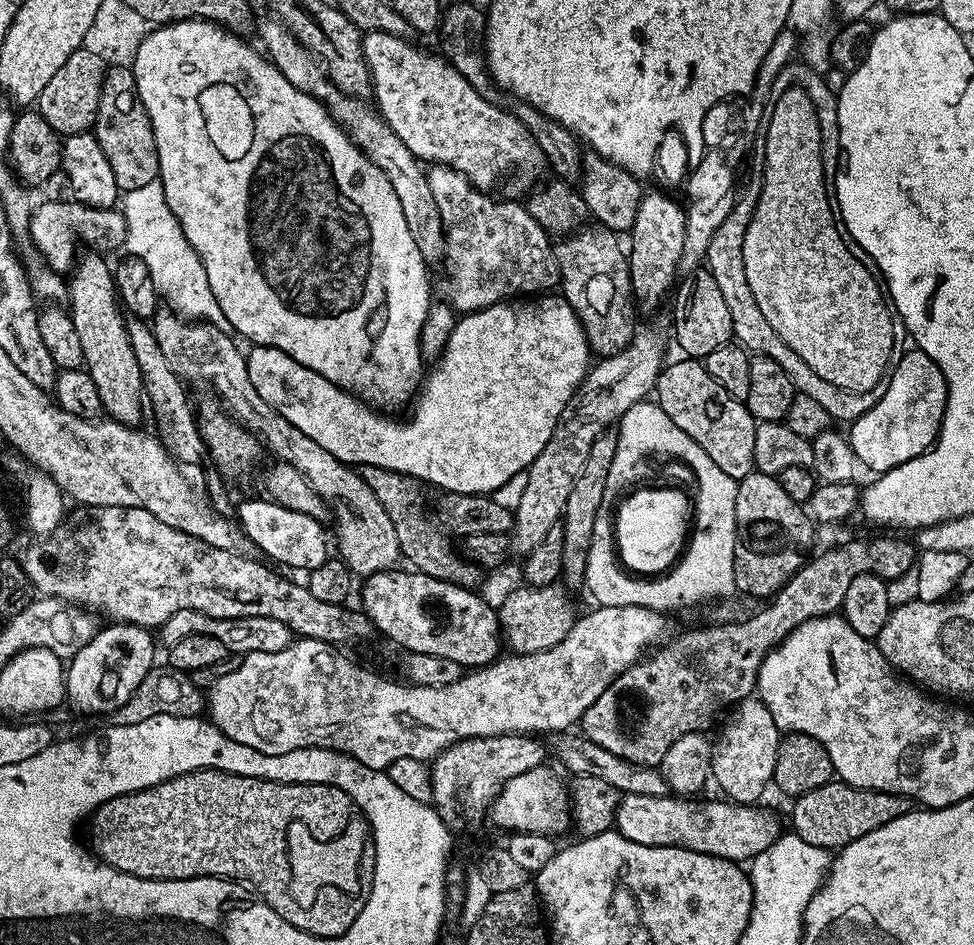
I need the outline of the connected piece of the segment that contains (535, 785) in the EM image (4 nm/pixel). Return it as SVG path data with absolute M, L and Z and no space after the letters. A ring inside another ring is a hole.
M541 766L534 770L526 770L526 774L518 774L518 778L510 778L502 786L502 790L496 796L490 809L490 820L493 820L500 828L506 828L506 832L541 832L544 836L559 837L559 832L564 832L573 823L574 817L570 811L570 788L563 784L548 766Z

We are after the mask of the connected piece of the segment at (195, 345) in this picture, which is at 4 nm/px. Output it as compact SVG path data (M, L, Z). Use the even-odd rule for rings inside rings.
M161 307L152 319L151 329L155 334L155 341L158 342L159 350L165 355L166 362L169 363L169 369L175 376L185 382L196 380L198 382L208 382L212 384L217 392L215 395L228 407L232 418L243 424L248 431L260 441L265 449L273 452L275 459L282 464L294 466L298 474L308 483L313 490L330 505L330 512L336 515L336 540L340 543L339 559L347 564L348 568L360 578L367 578L375 572L387 572L397 567L396 563L401 563L400 543L398 542L398 530L394 530L394 522L390 522L390 514L386 514L386 506L366 486L366 482L360 477L359 471L353 465L344 464L334 454L328 450L322 450L314 438L306 438L302 430L290 426L280 415L270 407L258 394L254 384L250 381L248 370L248 361L245 353L239 350L238 343L231 333L228 333L217 323L209 321L189 321L179 317L170 308Z

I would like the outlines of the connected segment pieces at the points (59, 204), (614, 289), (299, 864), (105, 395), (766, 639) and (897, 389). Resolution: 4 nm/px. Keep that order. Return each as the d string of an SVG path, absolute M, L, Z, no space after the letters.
M71 199L48 200L45 204L35 205L30 216L27 235L32 236L36 248L41 252L43 263L52 271L67 273L73 267L72 247L76 244L76 232L89 244L89 249L120 248L126 238L126 222L123 211L116 208L87 208Z
M585 226L563 237L554 248L560 266L558 284L564 287L562 295L583 324L589 349L600 358L626 350L638 331L628 257L625 249L620 249L620 240L609 228Z
M300 816L292 818L286 822L286 830L282 834L282 844L286 849L286 856L288 852L288 868L286 868L286 875L290 878L290 883L294 885L296 891L296 900L300 900L300 904L304 904L304 900L311 900L312 892L316 891L316 888L320 888L320 884L340 884L340 888L356 888L356 856L360 856L360 836L364 836L364 828L360 828L361 822L354 822L348 826L348 832L342 836L342 838L324 838L324 840L310 840L308 834L314 834L310 830L310 826L304 826L304 820Z
M88 254L75 261L66 288L66 300L70 305L74 330L82 342L84 368L94 378L101 409L118 423L136 426L140 422L140 400L145 399L144 379L134 358L134 346L130 346L125 313L118 303L113 269L103 260L103 255Z
M880 536L877 540L854 538L819 554L821 556L813 555L805 562L784 583L784 587L765 603L768 605L758 609L749 620L718 624L714 628L698 628L694 632L684 632L676 637L673 635L663 646L631 664L602 692L598 702L594 702L590 710L586 710L579 723L583 735L587 736L590 742L602 746L602 750L610 750L610 754L618 754L618 758L626 762L658 766L662 758L666 758L666 750L670 750L670 746L674 746L674 742L678 742L682 734L704 732L707 724L723 708L731 709L741 700L751 697L756 692L756 679L766 654L781 644L795 628L802 626L802 622L833 615L843 605L846 589L850 582L854 582L854 578L862 574L874 574L881 576L885 582L893 582L892 580L906 575L907 572L909 575L918 559L913 541L899 540L896 536Z
M908 350L898 363L897 369L892 373L890 386L886 394L878 400L866 414L851 421L850 443L857 461L868 468L873 468L873 473L888 472L892 468L902 466L902 462L910 462L918 458L923 452L927 452L936 443L936 437L940 435L940 423L944 420L944 411L948 401L948 387L942 370L926 353L919 350Z

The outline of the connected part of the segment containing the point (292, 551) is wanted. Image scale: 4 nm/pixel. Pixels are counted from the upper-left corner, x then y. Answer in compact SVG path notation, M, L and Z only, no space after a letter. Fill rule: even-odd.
M267 498L244 500L238 504L238 512L239 508L238 523L241 531L260 548L265 557L269 556L269 558L267 557L269 561L277 560L277 562L272 562L277 565L285 564L288 568L311 570L322 566L322 562L329 560L330 552L324 545L323 534L312 532L312 527L314 527L312 517L302 514L298 510L286 510L286 506Z

